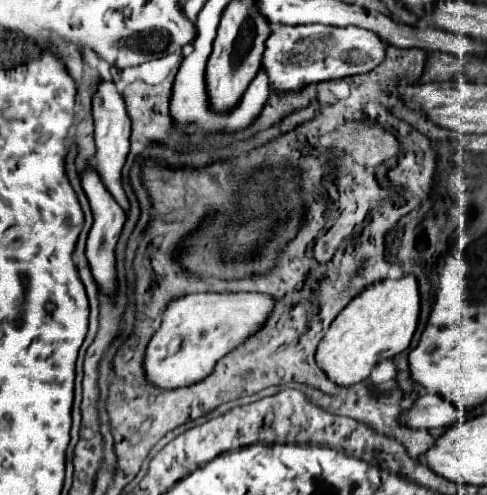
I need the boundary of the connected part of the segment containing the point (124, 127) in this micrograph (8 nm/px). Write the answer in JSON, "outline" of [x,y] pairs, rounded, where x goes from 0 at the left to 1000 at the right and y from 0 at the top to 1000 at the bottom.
{"outline":[[[207,160],[199,168],[199,184],[191,192],[191,240],[195,240],[195,289],[199,289],[199,309],[195,309],[195,337],[216,370],[216,378],[236,394],[240,410],[265,426],[265,406],[257,398],[257,386],[248,378],[248,337],[257,333],[261,309],[265,309],[265,273],[269,273],[269,240],[257,220],[257,200],[240,184],[232,164]]]}

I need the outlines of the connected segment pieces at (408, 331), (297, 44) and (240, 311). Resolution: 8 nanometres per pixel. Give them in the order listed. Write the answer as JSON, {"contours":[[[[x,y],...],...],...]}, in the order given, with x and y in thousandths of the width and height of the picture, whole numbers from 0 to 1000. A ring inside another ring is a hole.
{"contours":[[[[848,556],[811,568],[778,568],[754,580],[741,596],[688,640],[676,669],[655,689],[647,729],[655,745],[692,778],[721,782],[758,762],[762,745],[786,725],[807,725],[832,709],[856,665],[860,588]]],[[[585,51],[556,67],[540,107],[540,135],[552,152],[556,180],[614,184],[634,168],[680,164],[754,147],[791,119],[795,87],[766,63],[741,55],[676,55],[676,51]]],[[[400,592],[400,596],[376,596],[363,604],[351,604],[351,612],[343,616],[331,640],[331,661],[314,673],[314,681],[298,701],[294,749],[298,749],[302,774],[331,786],[363,786],[363,782],[388,782],[417,770],[421,762],[433,758],[437,741],[454,721],[495,701],[511,681],[520,681],[540,661],[561,620],[565,620],[565,604],[540,592]],[[355,681],[372,681],[372,705],[363,713],[347,713],[343,705]]]]}

